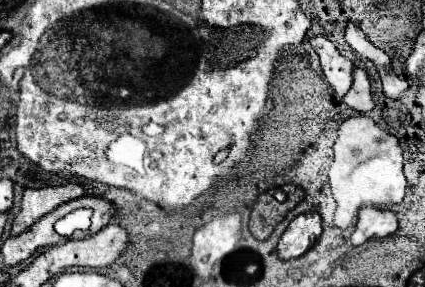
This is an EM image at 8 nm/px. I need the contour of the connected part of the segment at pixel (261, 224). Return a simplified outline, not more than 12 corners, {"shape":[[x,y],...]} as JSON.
{"shape":[[283,185],[279,203],[275,191],[257,197],[249,231],[267,239],[285,215],[301,201],[303,189]]}

